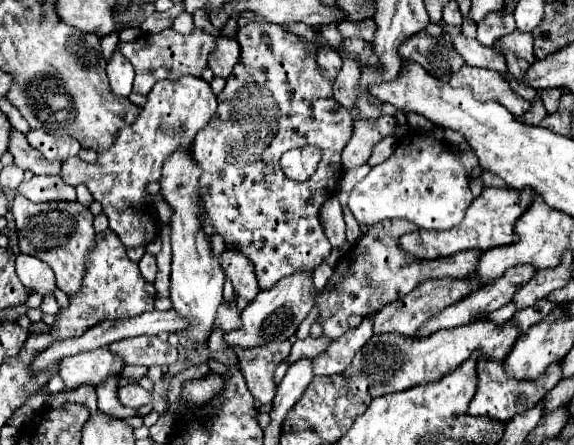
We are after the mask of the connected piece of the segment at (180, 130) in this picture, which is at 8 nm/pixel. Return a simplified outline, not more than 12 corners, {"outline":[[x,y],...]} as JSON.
{"outline":[[202,77],[158,81],[96,163],[68,157],[126,247],[158,219],[146,185],[216,111]]}

